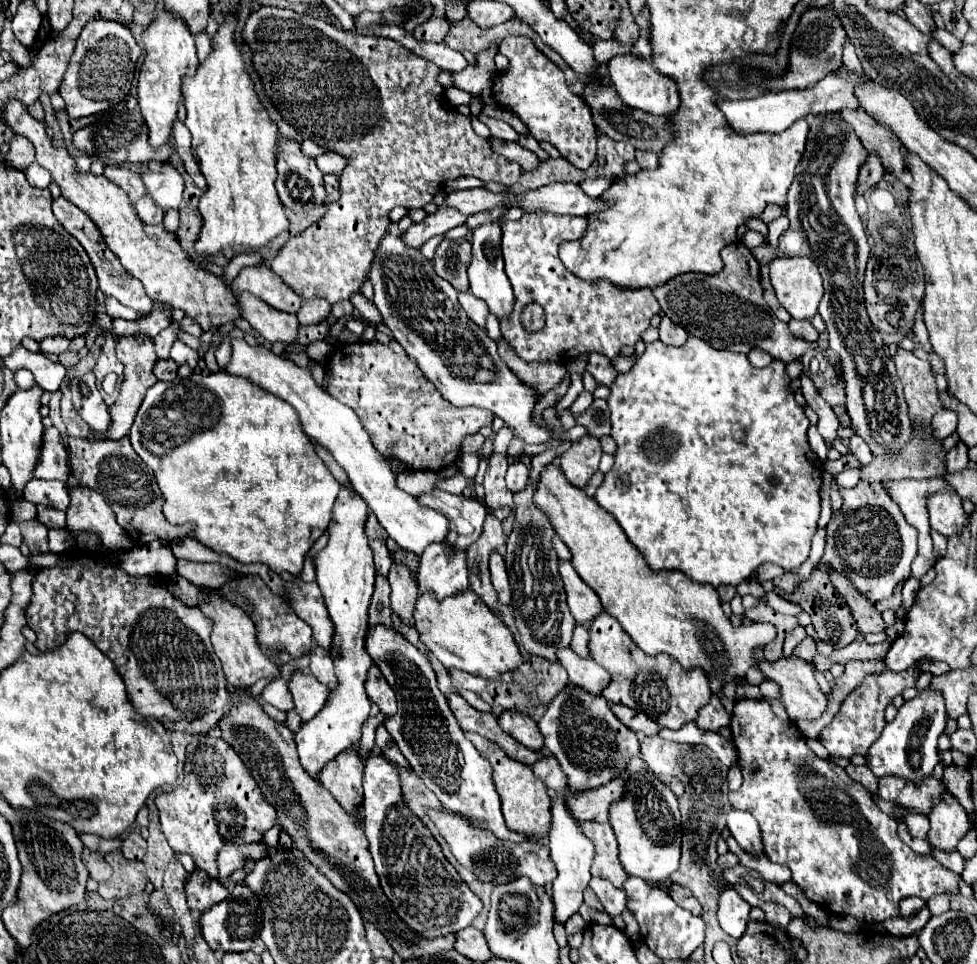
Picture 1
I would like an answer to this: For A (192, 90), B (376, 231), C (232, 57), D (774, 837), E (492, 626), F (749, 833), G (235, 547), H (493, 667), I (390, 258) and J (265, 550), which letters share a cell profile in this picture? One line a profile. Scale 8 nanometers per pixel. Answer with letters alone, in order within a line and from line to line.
A C
B
D
E H
F
G J
I

